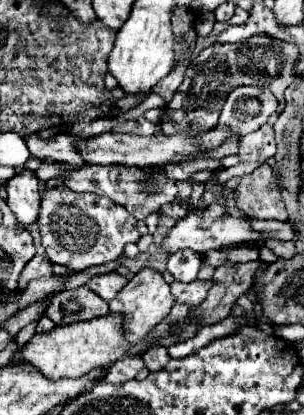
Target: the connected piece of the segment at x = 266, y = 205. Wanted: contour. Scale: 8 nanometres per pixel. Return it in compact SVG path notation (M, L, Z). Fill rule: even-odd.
M263 162L255 172L241 178L237 186L237 206L251 218L263 220L285 220L287 210L277 190L275 178L271 174L271 166Z

